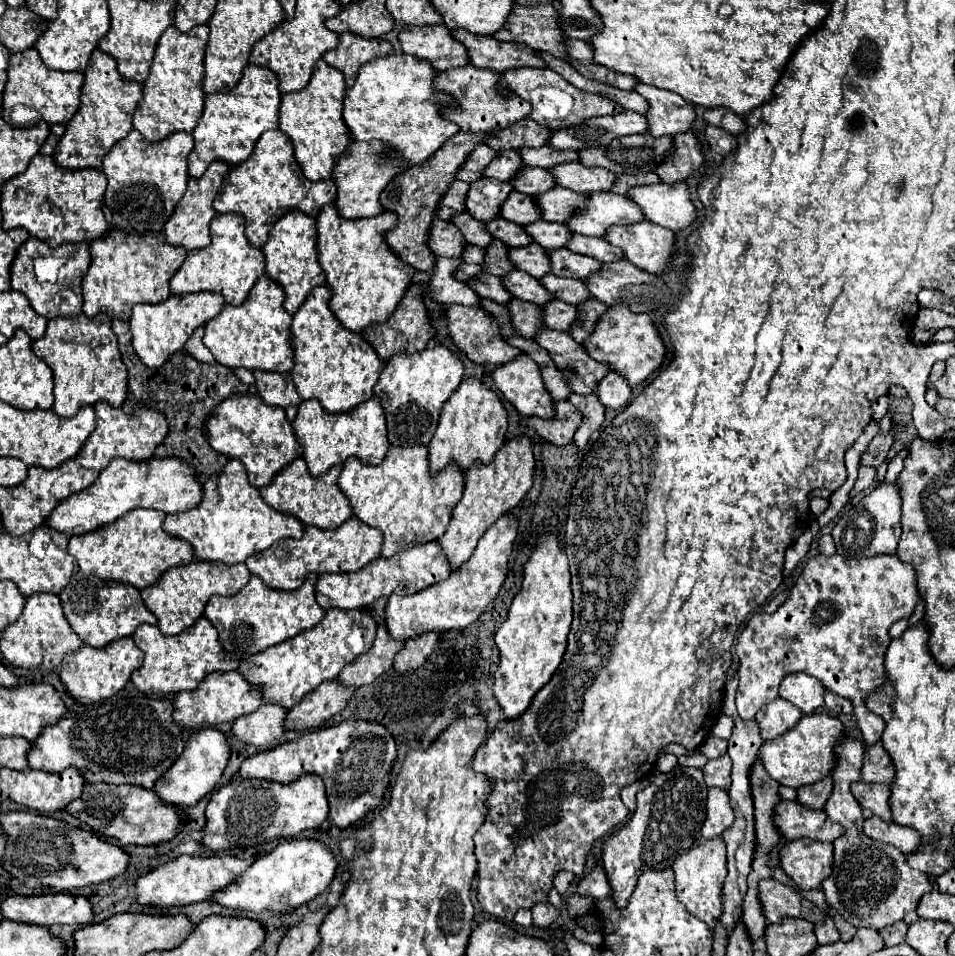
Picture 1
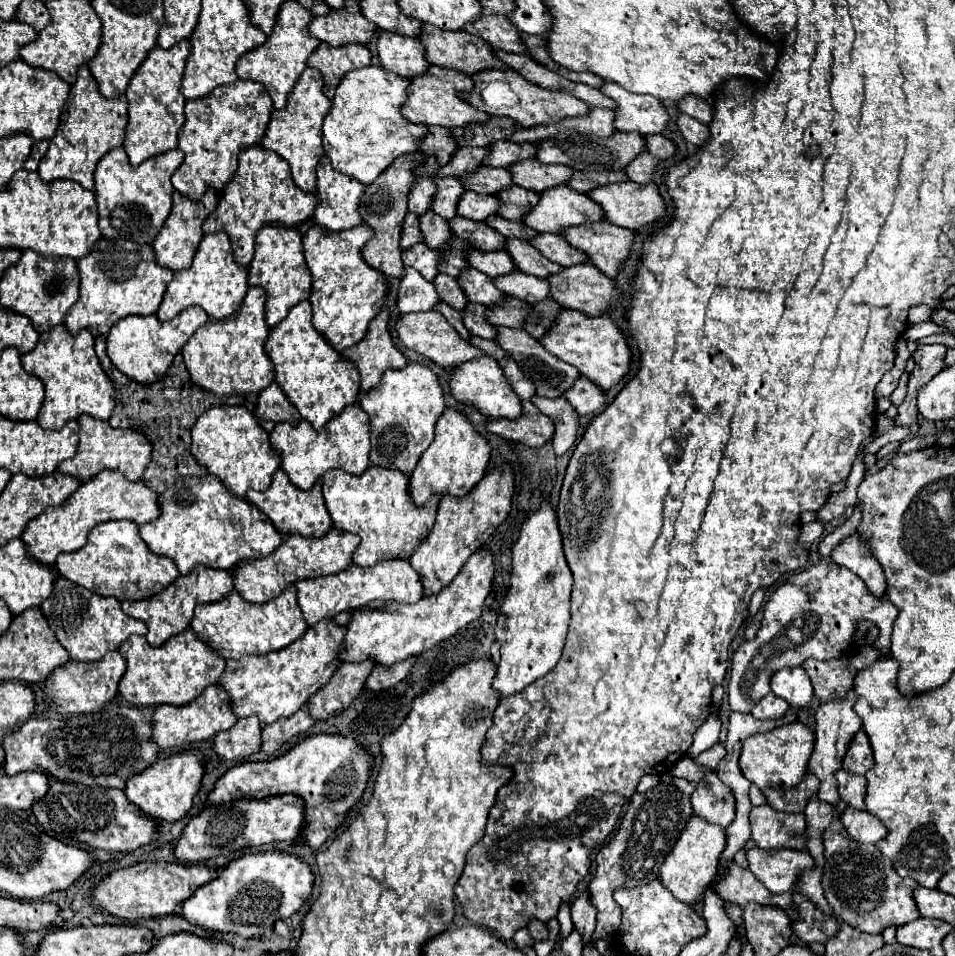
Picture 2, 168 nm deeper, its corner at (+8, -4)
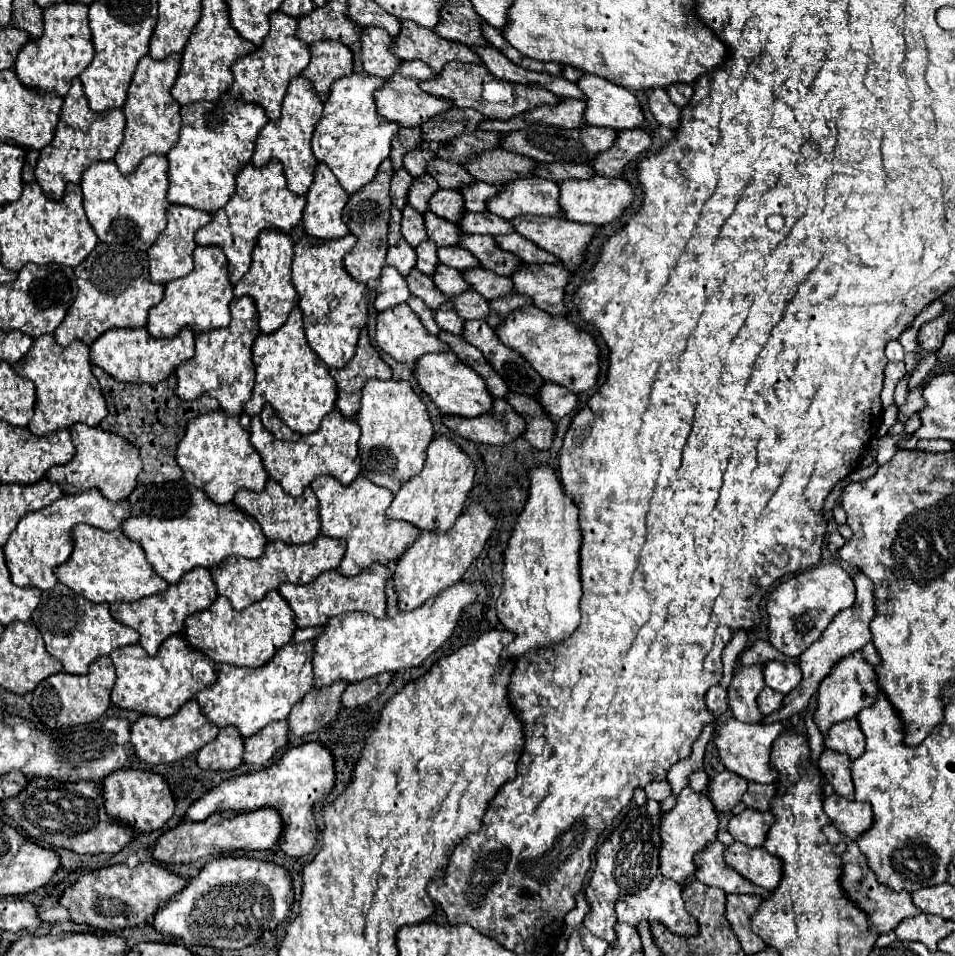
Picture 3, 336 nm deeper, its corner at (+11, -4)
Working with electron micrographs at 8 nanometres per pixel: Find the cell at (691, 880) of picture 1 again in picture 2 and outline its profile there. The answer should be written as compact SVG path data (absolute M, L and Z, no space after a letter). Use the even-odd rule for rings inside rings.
M692 814L688 818L688 826L680 832L680 838L676 840L676 846L660 866L660 878L662 884L682 902L694 904L696 900L702 898L706 886L712 882L716 870L718 870L718 860L720 854L724 852L724 828L722 826L712 826L710 822L700 820L700 816Z

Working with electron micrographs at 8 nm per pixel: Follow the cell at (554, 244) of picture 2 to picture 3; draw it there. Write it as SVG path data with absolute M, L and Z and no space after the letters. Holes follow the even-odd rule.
M517 232L497 236L497 244L501 244L501 248L517 254L525 264L559 264L559 260L553 254L539 248L531 240L521 238L521 234L517 234Z

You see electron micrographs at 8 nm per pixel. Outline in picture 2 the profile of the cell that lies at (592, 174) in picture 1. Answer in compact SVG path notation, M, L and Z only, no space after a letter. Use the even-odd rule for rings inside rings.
M526 158L520 160L512 166L508 166L512 174L512 182L516 186L522 186L532 192L544 192L548 188L564 184L570 176L572 170L562 164L542 164L536 158Z

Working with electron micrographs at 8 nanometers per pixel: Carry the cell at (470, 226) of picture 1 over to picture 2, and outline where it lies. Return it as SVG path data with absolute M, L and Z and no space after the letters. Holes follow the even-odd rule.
M424 212L420 216L420 230L424 230L424 244L428 244L432 250L440 250L452 238L448 220L436 216L434 212Z

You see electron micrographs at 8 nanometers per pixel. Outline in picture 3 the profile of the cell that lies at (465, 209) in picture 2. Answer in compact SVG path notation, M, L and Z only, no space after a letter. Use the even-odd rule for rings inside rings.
M439 190L429 200L429 210L435 212L437 216L441 216L441 218L457 222L465 214L463 194L457 192L457 190Z

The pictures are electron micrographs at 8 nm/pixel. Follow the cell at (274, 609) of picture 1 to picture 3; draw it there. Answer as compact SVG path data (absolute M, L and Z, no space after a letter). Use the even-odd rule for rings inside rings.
M271 590L261 602L243 610L235 610L229 598L219 596L207 610L195 612L187 618L183 636L193 648L201 650L215 662L257 668L269 662L281 646L291 642L295 630L297 624L293 618L293 610L287 606L285 598L277 590Z

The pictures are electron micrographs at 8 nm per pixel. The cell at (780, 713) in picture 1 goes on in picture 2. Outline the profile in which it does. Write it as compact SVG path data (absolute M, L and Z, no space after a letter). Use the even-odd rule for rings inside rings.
M766 694L752 710L752 716L754 718L760 718L760 720L776 720L776 718L782 718L784 712L788 712L788 702L784 702L782 698L778 698L776 694Z

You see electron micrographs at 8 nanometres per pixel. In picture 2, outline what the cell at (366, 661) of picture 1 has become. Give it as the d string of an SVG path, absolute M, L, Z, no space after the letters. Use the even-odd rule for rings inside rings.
M372 662L340 664L334 676L330 678L330 682L308 700L310 716L316 722L320 722L320 720L326 720L342 712L364 688L364 682L372 666L374 666Z

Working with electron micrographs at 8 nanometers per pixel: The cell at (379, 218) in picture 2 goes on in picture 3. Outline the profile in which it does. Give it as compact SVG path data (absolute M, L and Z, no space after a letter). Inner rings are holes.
M385 160L373 182L369 182L367 186L363 186L359 192L355 192L349 198L349 204L345 206L343 212L343 220L349 226L351 234L357 236L357 246L345 256L345 266L349 270L349 274L359 280L359 282L373 282L377 278L381 278L381 270L385 266L385 258L387 258L387 230L389 230L389 218L391 218L391 196L389 196L389 188L391 188L391 178L393 178L395 170L391 160Z

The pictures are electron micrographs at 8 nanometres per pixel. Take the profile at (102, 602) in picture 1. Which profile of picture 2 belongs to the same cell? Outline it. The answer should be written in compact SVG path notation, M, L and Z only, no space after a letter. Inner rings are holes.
M58 576L54 582L52 594L40 606L44 618L48 620L56 640L68 650L70 660L76 662L94 662L100 660L106 652L118 650L118 646L128 640L132 634L146 634L144 622L122 612L120 602L116 598L98 596L64 576Z

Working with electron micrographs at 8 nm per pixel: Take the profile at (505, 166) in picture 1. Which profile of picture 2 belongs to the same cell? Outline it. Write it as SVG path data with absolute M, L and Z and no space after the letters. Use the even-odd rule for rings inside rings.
M458 148L456 154L452 154L452 162L440 168L440 176L460 176L464 172L474 172L478 166L482 166L486 154L486 148Z

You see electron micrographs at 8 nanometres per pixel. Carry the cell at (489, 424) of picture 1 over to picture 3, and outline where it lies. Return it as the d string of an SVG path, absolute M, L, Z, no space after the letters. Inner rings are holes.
M437 436L427 448L423 470L401 486L401 490L395 494L395 500L387 508L387 516L411 522L421 530L447 532L463 512L467 494L473 488L473 478L475 464L469 454L465 454L451 438Z

